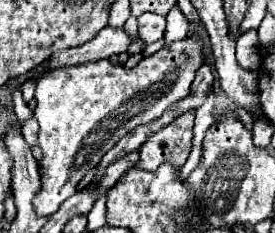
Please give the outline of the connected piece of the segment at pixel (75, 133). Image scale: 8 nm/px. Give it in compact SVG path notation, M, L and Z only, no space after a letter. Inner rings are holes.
M197 33L187 35L181 41L175 41L157 53L145 57L137 67L125 69L123 65L111 65L107 59L91 61L81 65L67 65L59 69L51 69L45 73L36 85L34 98L37 101L34 116L39 124L38 136L43 157L39 159L41 169L41 191L33 199L33 211L37 217L51 217L59 211L61 203L69 199L75 191L83 175L93 169L99 159L127 133L135 127L159 119L163 111L175 101L183 99L189 93L189 87L195 79L197 69L203 65L203 41Z

